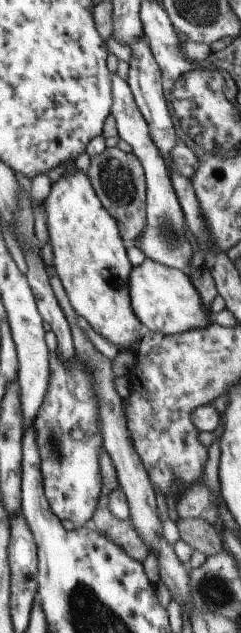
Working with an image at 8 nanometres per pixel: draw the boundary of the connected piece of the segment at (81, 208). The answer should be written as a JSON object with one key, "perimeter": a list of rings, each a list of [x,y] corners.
{"perimeter":[[[78,170],[67,178],[60,177],[55,184],[51,184],[50,192],[44,200],[47,218],[47,233],[52,246],[53,269],[56,271],[66,296],[78,316],[82,316],[90,328],[116,346],[136,351],[141,339],[143,327],[132,310],[129,299],[128,275],[131,269],[126,256],[125,245],[118,232],[115,220],[100,204],[98,197],[90,186],[88,177]]]}

